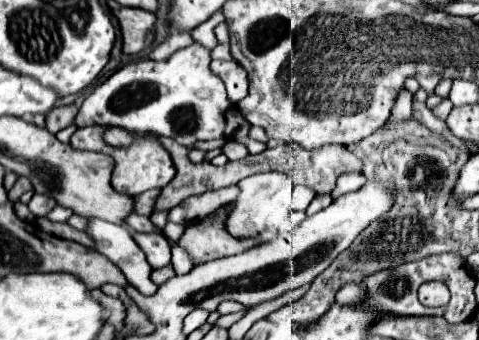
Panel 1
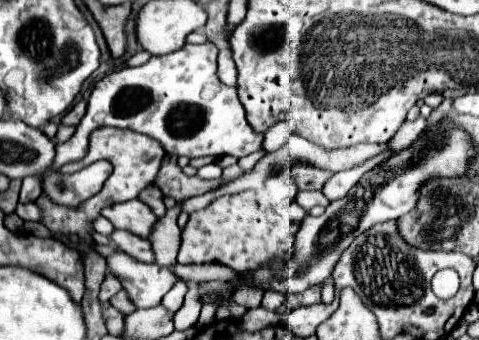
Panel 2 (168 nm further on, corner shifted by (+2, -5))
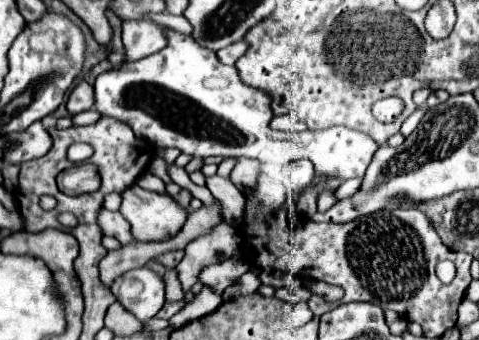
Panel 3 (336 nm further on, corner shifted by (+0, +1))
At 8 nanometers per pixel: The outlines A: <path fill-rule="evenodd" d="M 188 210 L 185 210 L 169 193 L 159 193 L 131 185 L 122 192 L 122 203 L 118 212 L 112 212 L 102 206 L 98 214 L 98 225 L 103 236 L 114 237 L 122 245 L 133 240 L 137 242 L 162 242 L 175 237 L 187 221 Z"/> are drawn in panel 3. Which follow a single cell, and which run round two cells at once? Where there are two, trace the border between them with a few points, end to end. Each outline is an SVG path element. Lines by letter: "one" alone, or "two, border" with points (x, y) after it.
A: two, border (118, 212), (129, 224), (130, 233), (134, 239)

